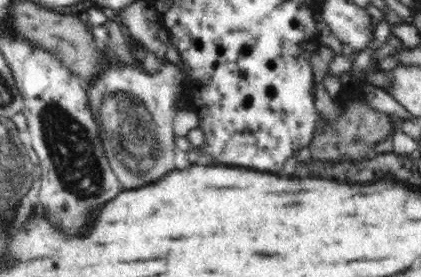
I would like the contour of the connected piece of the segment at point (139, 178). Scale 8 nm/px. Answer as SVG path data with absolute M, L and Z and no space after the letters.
M102 44L99 45L99 48L102 50L102 57L106 59L107 71L99 79L88 84L86 92L89 107L92 114L95 115L94 120L99 129L99 137L103 141L111 169L117 179L123 183L125 189L135 189L135 187L141 187L143 183L151 184L163 177L168 171L176 169L173 162L173 149L176 147L175 138L177 135L174 132L173 116L175 105L182 95L187 74L179 65L165 61L159 72L151 74L143 67L139 68L134 64L126 65L121 62L113 52L107 50L107 47L103 47Z

